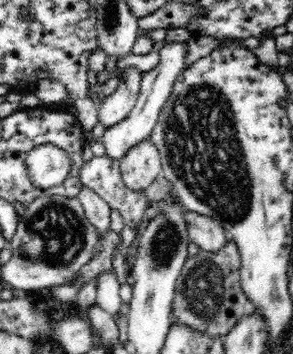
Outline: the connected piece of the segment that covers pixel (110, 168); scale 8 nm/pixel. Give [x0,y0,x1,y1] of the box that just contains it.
[79,156,148,229]

